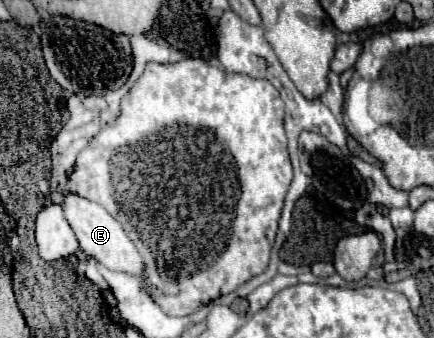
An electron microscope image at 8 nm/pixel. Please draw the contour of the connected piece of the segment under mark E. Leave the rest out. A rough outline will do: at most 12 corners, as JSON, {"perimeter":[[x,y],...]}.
{"perimeter":[[68,195],[64,213],[86,255],[144,277],[146,265],[102,205]]}

